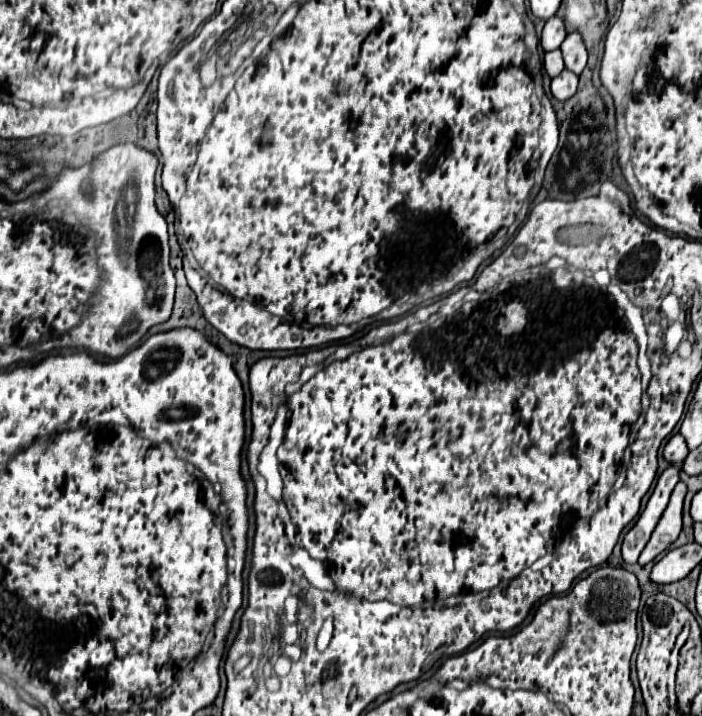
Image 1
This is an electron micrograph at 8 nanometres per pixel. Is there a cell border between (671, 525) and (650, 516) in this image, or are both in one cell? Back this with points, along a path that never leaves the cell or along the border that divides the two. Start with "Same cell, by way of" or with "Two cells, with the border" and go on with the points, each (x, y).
Two cells, with the border (638, 562), (643, 548), (651, 539), (653, 530), (659, 523), (669, 503), (675, 486), (680, 481)

